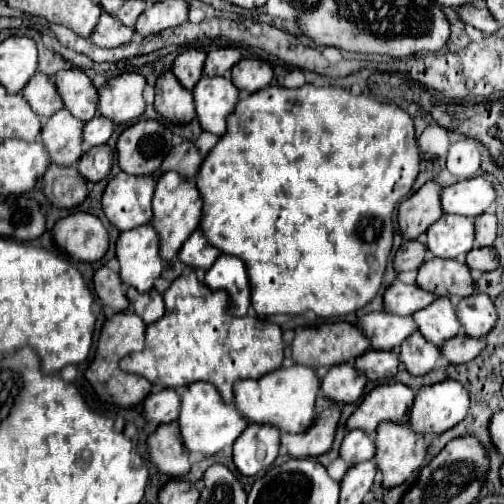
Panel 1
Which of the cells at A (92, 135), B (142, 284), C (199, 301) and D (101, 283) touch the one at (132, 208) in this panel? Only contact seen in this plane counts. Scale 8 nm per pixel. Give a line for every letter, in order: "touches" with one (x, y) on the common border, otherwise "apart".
A: apart
B: touches (135, 226)
C: apart
D: apart

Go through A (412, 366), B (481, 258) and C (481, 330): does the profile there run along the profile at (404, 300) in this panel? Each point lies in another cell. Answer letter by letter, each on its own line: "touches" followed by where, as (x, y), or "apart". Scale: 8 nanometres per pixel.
A: apart
B: apart
C: apart

